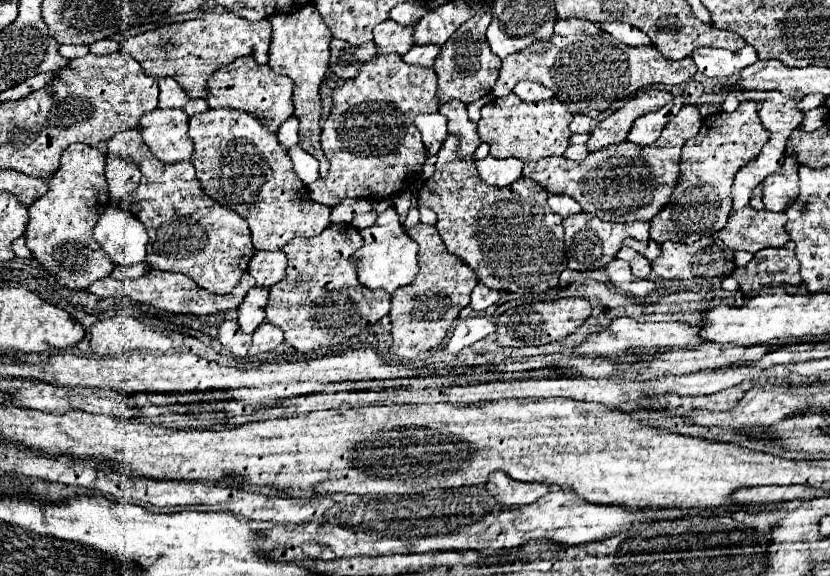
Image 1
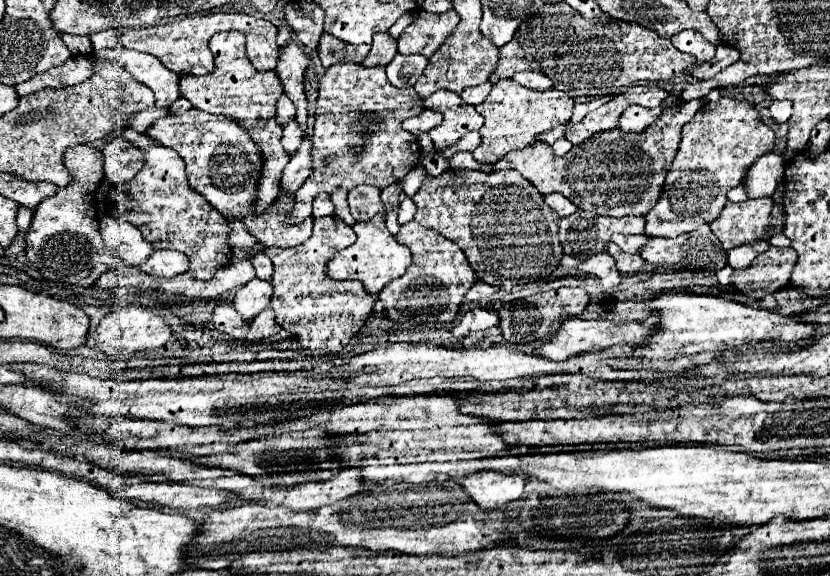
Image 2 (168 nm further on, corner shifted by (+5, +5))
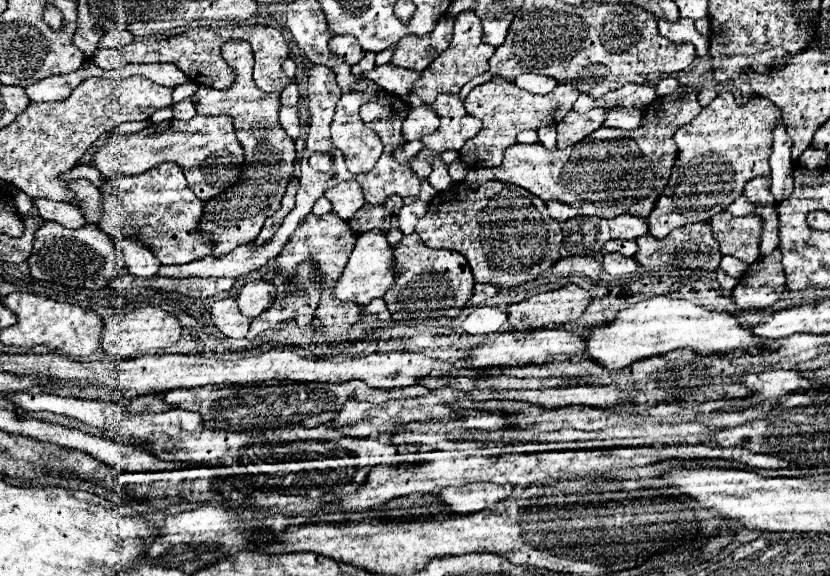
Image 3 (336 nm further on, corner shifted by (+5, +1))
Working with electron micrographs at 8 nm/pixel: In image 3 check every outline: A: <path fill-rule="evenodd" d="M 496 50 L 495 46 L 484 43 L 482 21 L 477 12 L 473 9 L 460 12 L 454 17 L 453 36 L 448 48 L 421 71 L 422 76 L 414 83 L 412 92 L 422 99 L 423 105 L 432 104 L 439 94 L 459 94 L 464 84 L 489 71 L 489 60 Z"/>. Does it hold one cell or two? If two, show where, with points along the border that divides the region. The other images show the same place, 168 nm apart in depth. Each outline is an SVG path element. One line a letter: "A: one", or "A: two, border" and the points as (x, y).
A: one

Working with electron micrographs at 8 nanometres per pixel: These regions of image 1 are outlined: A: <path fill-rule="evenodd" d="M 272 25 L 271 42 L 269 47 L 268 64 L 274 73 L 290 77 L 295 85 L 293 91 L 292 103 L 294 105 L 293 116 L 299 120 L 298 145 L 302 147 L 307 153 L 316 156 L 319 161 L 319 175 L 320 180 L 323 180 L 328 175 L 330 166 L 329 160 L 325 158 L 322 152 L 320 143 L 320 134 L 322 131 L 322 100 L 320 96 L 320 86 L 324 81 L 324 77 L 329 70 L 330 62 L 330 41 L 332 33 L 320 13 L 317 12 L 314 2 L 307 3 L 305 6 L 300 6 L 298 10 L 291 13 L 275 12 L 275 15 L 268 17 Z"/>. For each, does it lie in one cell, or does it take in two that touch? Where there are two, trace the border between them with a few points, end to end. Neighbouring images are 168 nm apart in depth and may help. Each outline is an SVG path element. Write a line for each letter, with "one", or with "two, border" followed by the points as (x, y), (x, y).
A: one

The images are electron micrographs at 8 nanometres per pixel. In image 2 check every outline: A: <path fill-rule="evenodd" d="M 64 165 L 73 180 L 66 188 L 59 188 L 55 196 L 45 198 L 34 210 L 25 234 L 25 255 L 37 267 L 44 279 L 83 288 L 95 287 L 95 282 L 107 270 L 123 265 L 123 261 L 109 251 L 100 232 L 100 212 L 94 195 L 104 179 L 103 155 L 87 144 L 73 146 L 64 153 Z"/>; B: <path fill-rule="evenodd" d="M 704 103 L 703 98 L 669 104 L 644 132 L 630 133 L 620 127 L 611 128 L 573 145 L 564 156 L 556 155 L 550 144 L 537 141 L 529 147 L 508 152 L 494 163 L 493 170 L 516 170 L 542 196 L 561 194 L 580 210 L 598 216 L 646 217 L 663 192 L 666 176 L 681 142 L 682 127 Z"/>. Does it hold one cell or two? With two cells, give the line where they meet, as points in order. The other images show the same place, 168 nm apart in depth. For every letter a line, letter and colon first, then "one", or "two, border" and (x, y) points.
A: one
B: one

